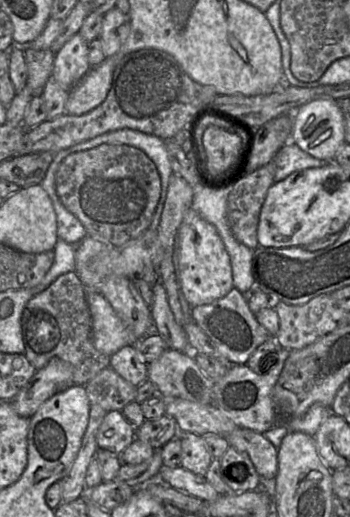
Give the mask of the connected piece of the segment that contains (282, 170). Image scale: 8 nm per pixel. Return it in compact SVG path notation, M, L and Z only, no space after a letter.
M288 142L273 158L274 182L280 182L296 171L323 167L333 160L320 160L301 150L295 143Z

